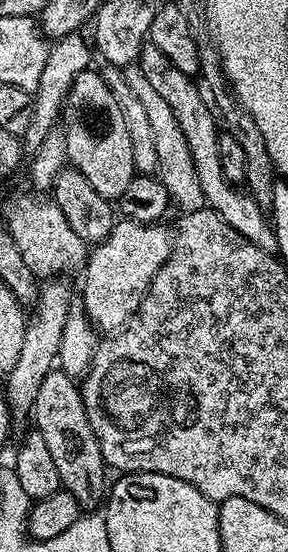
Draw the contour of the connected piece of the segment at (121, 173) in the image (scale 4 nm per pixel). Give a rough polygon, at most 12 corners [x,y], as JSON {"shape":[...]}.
{"shape":[[88,68],[63,109],[68,165],[118,200],[131,135],[104,73]]}

